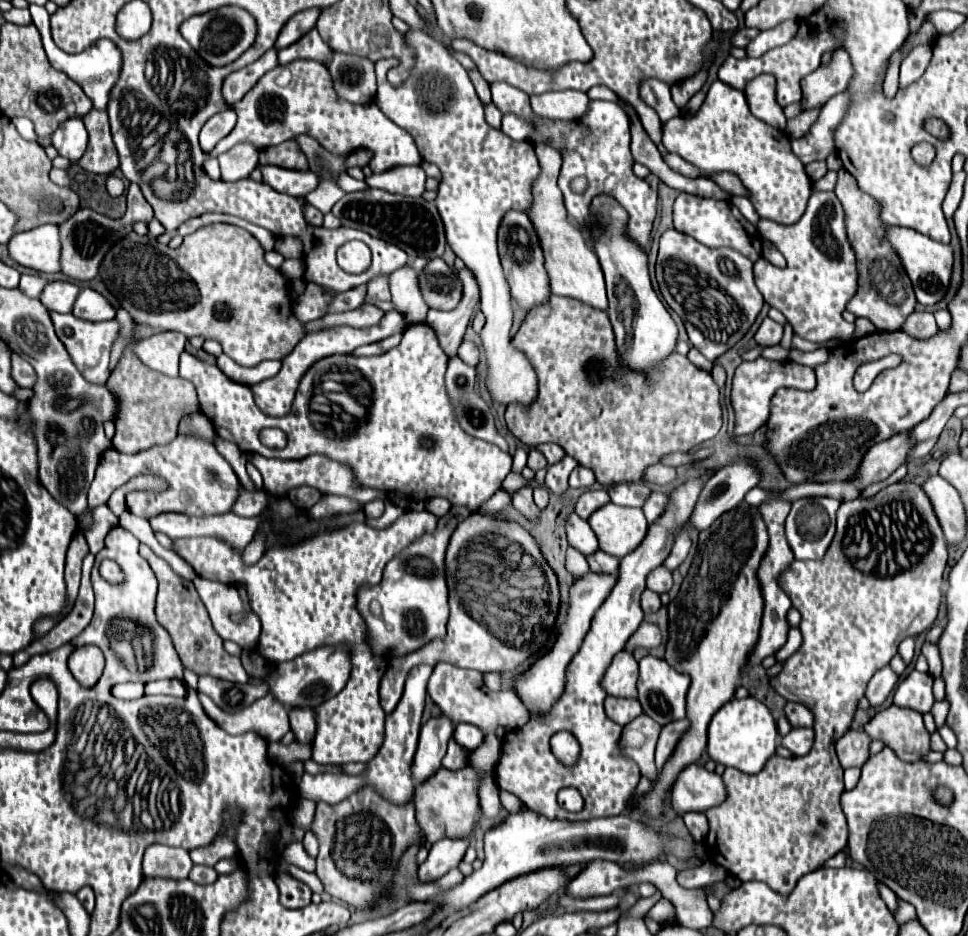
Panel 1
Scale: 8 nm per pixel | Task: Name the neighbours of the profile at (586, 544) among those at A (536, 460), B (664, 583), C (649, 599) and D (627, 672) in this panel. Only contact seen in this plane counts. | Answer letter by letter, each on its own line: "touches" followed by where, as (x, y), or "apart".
A: apart
B: apart
C: apart
D: apart

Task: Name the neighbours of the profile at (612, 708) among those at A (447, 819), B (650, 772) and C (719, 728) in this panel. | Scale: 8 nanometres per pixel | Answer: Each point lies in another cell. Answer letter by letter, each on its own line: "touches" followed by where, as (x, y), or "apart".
A: apart
B: touches (632, 720)
C: apart

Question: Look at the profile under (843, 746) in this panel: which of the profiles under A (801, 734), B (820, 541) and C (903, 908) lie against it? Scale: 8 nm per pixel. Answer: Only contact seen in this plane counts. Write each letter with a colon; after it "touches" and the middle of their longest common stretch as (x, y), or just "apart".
A: apart
B: apart
C: apart

